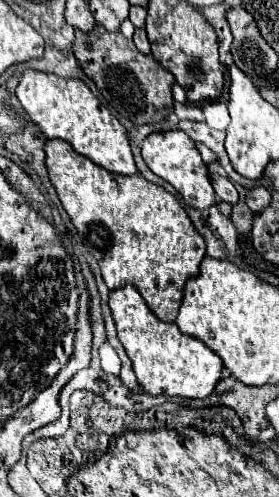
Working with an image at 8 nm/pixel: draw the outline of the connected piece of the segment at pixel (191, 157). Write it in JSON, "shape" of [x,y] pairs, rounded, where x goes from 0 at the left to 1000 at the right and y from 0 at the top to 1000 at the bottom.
{"shape":[[[652,262],[545,266],[523,274],[523,282],[509,290],[509,314],[516,314],[516,326],[530,330],[530,338],[559,354],[609,366],[674,414],[731,423],[767,410],[767,382],[760,382],[746,334],[724,326],[717,306],[703,302],[703,290],[674,278],[674,270],[659,270]]]}

